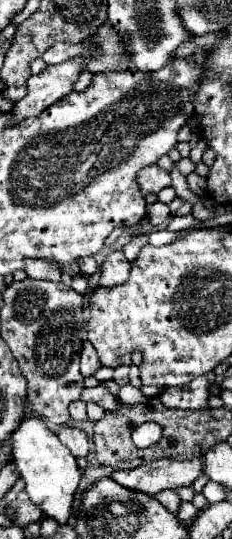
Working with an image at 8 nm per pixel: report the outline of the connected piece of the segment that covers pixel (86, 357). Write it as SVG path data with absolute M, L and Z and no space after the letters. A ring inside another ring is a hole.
M84 341L84 349L80 355L80 373L82 377L92 377L96 373L96 369L100 369L100 359L92 347L90 341Z

